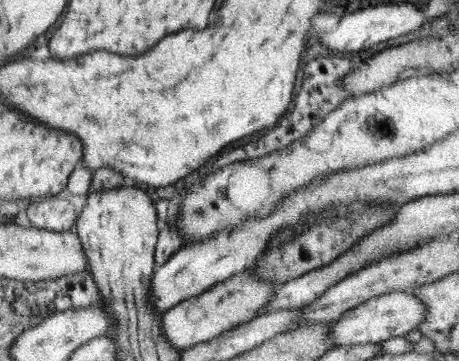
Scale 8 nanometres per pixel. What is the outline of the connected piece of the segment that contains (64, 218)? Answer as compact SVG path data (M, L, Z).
M64 190L57 195L32 199L25 214L33 227L52 232L69 231L75 223L75 208L68 196Z

